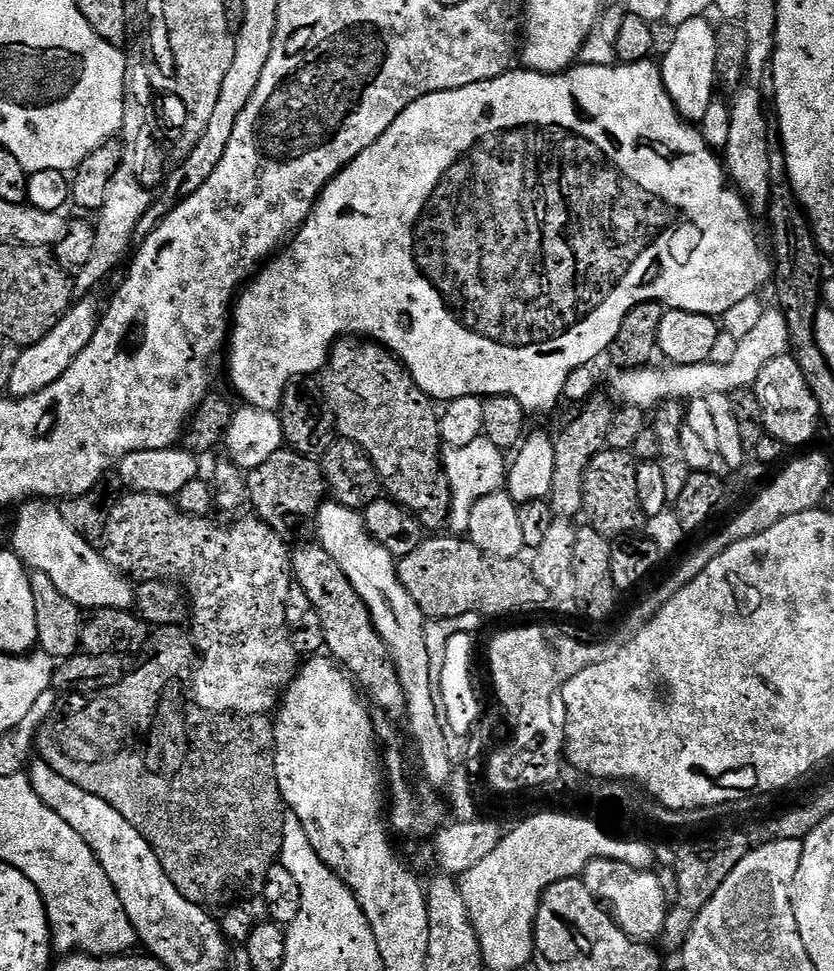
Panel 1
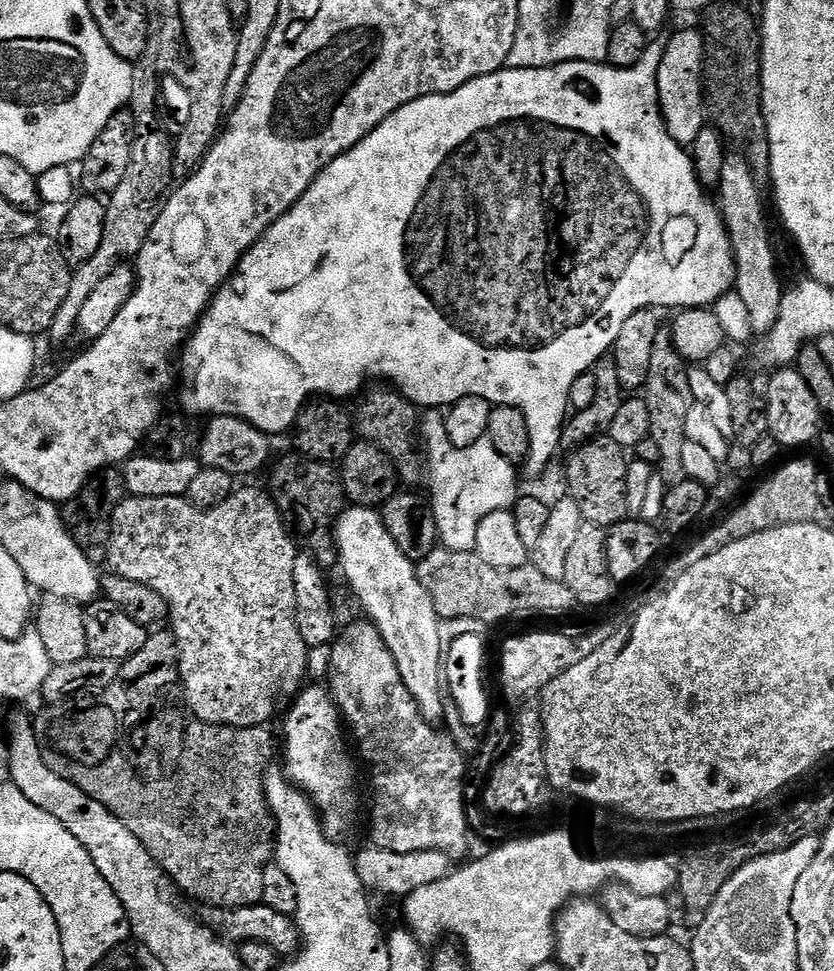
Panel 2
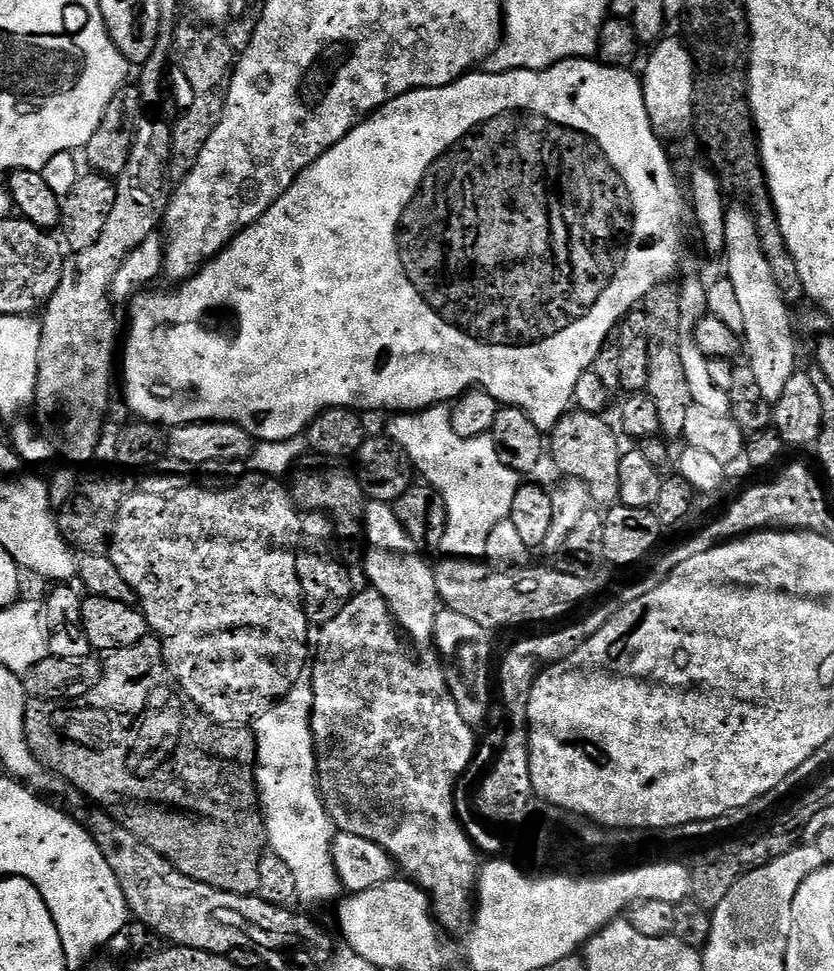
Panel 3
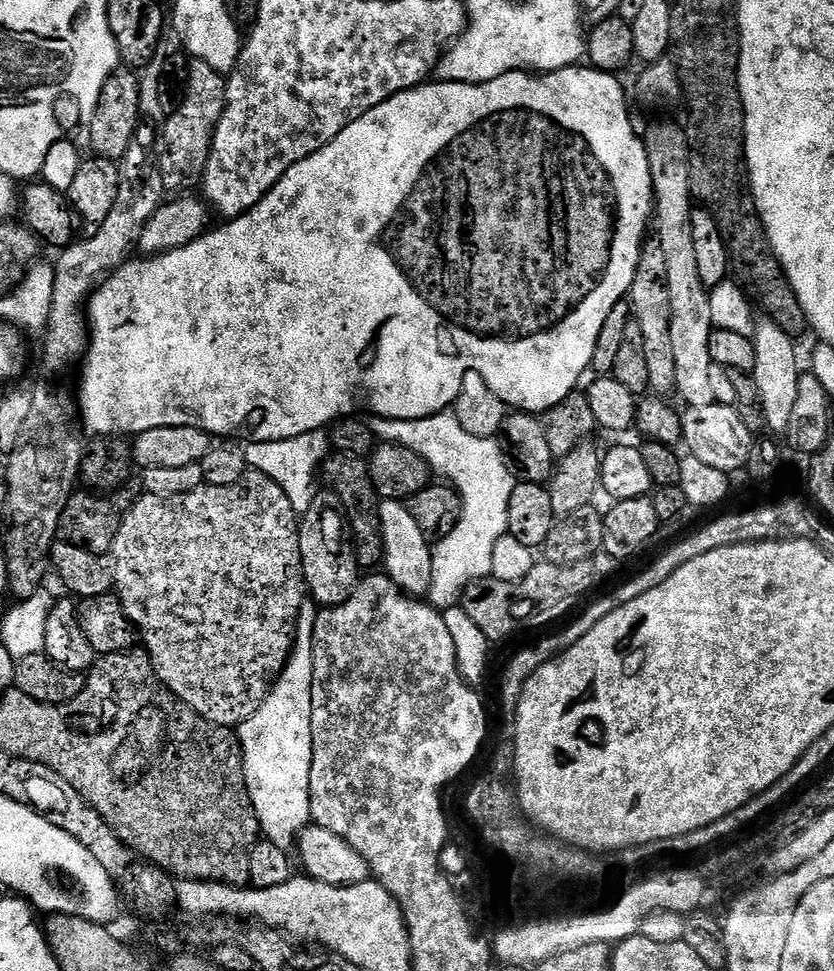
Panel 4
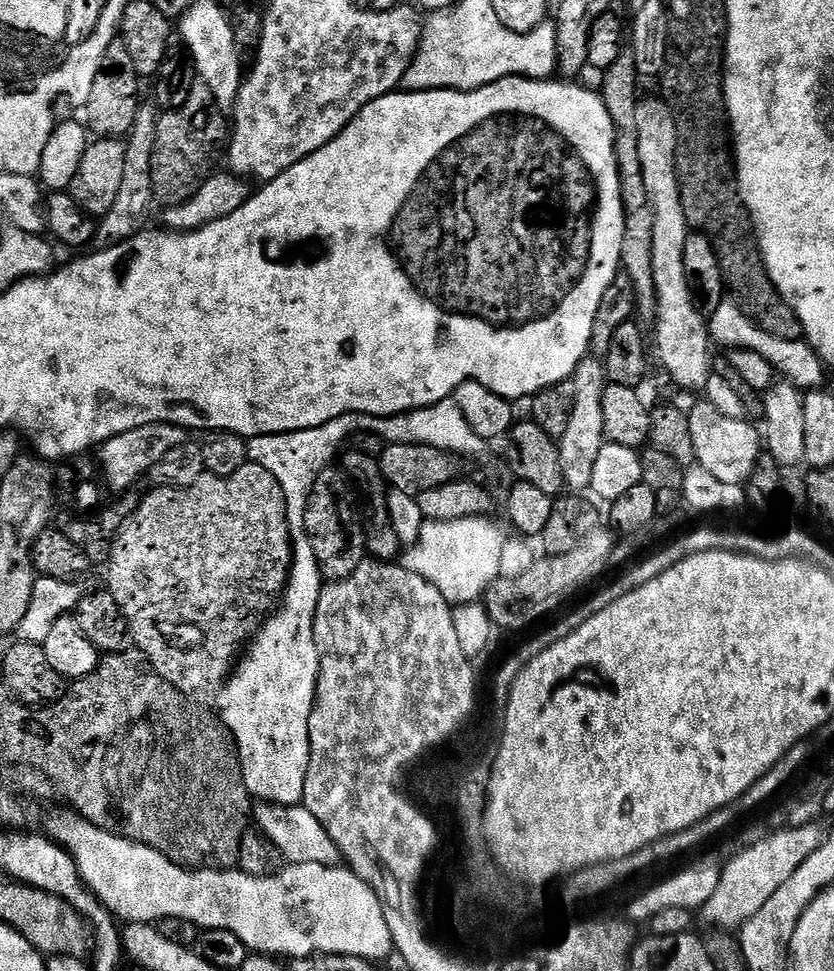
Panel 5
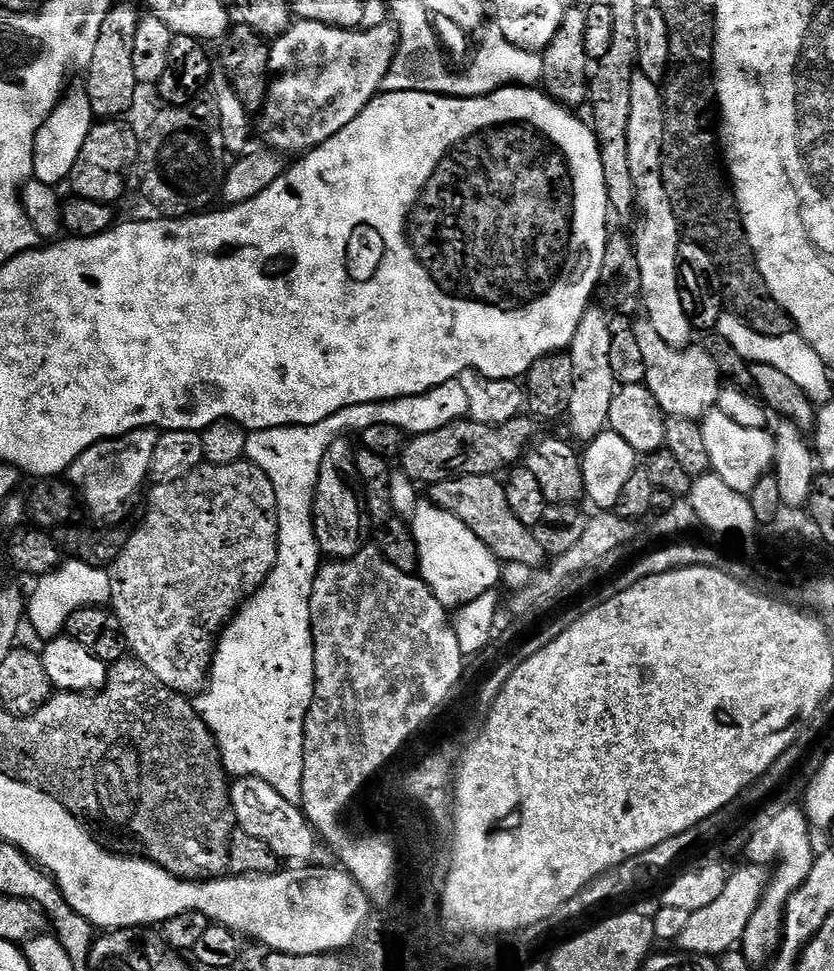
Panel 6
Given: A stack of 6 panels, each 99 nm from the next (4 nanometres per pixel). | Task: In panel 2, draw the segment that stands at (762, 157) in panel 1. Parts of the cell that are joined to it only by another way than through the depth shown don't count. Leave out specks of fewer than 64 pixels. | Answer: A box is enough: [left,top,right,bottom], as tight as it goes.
[718,155,780,333]

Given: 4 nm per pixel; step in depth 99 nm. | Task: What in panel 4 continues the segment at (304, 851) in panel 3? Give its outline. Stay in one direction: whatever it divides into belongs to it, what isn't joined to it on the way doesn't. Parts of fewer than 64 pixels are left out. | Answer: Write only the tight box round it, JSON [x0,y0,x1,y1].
[239,602,317,849]

